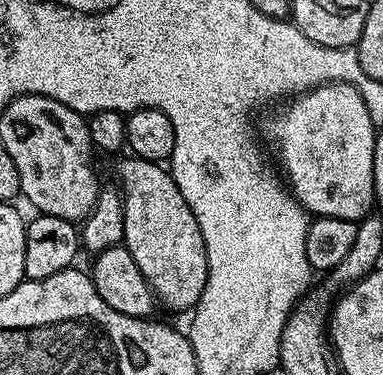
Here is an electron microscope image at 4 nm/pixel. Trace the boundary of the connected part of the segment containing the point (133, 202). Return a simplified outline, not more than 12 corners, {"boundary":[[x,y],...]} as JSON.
{"boundary":[[118,163],[124,245],[155,300],[189,312],[208,257],[163,164]]}

